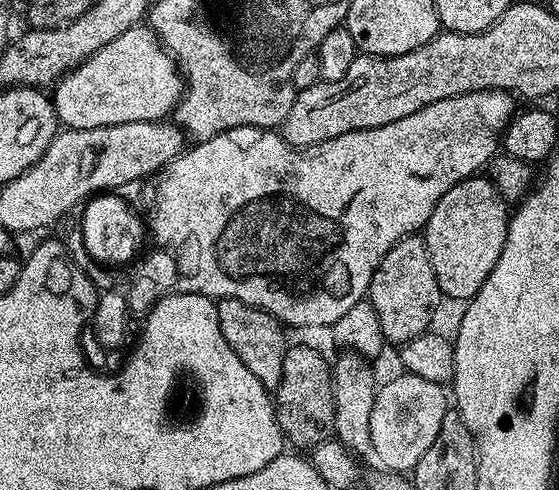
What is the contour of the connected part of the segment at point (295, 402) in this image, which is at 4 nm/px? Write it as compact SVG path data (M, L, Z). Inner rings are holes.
M290 344L283 359L283 379L275 391L277 422L286 442L301 451L312 451L316 445L334 436L335 399L330 362L309 345Z

